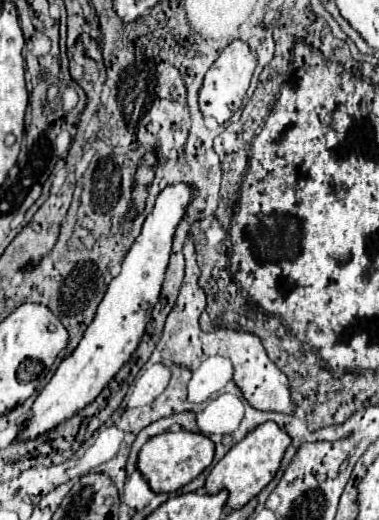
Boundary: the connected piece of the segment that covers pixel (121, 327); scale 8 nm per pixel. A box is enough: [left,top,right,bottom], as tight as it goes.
[22,183,194,439]

